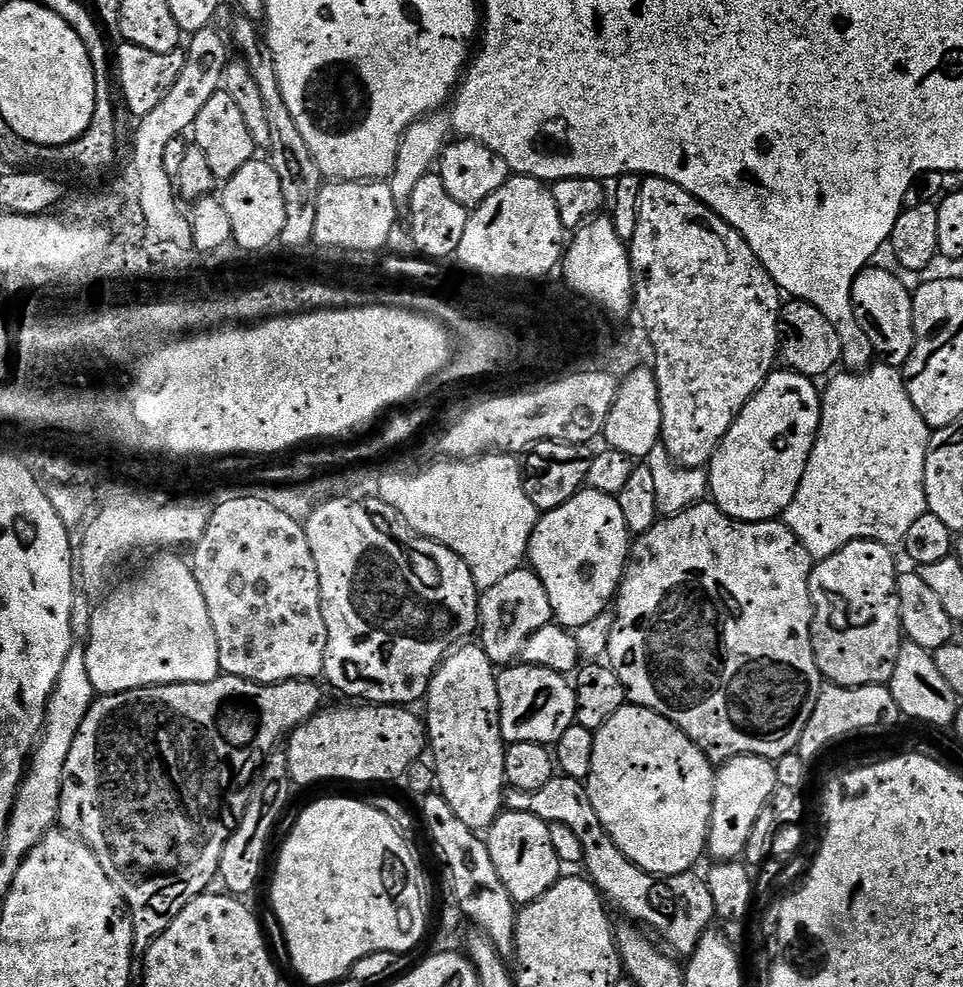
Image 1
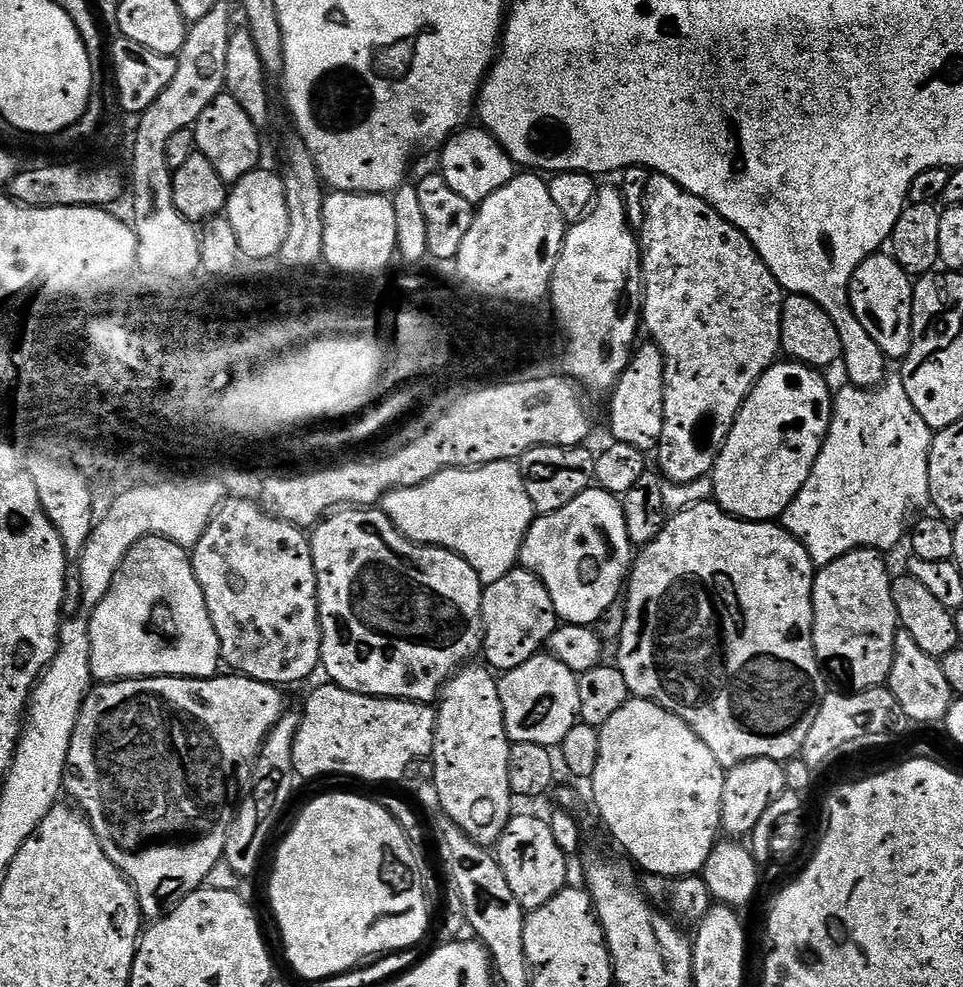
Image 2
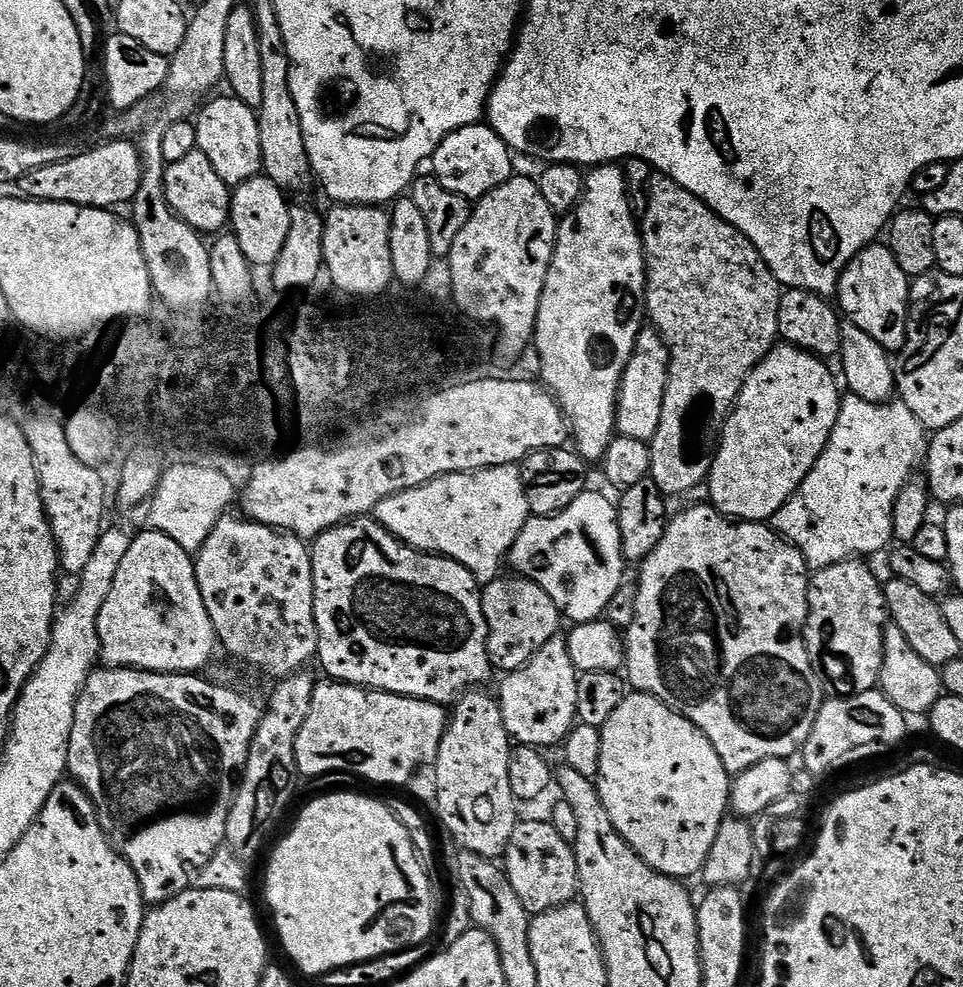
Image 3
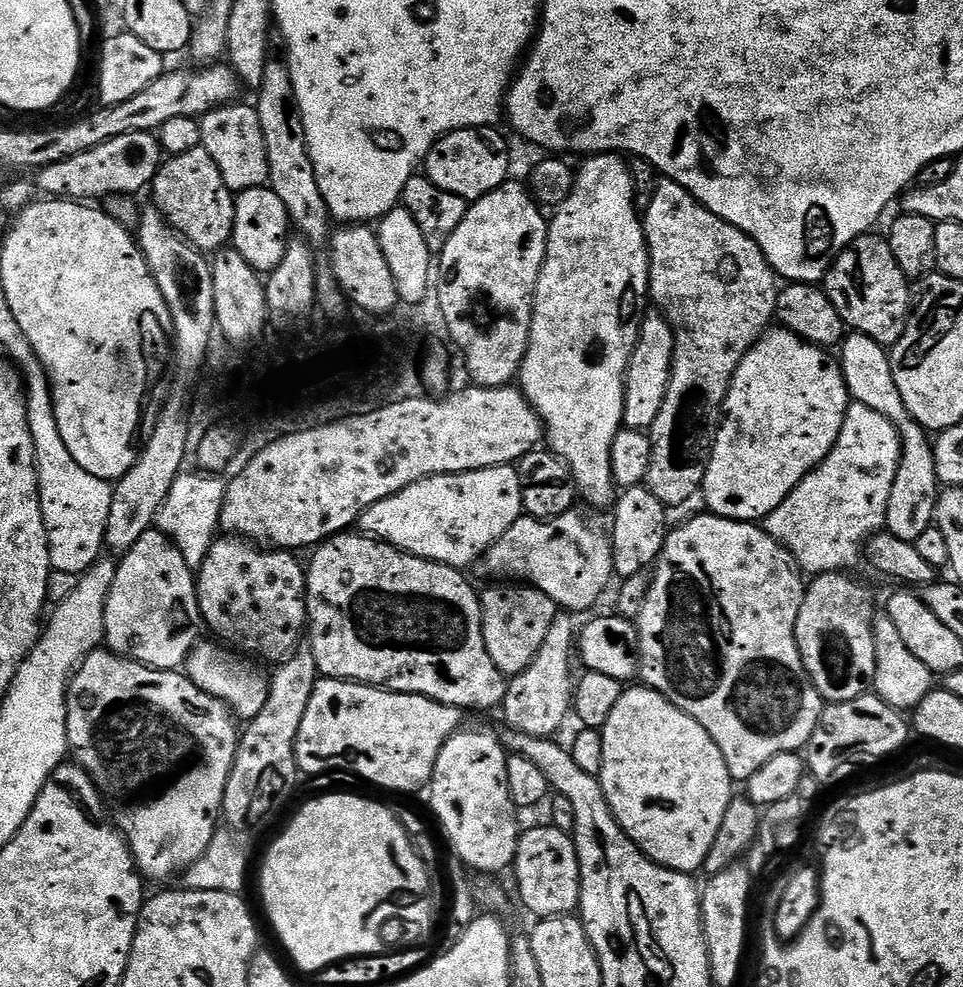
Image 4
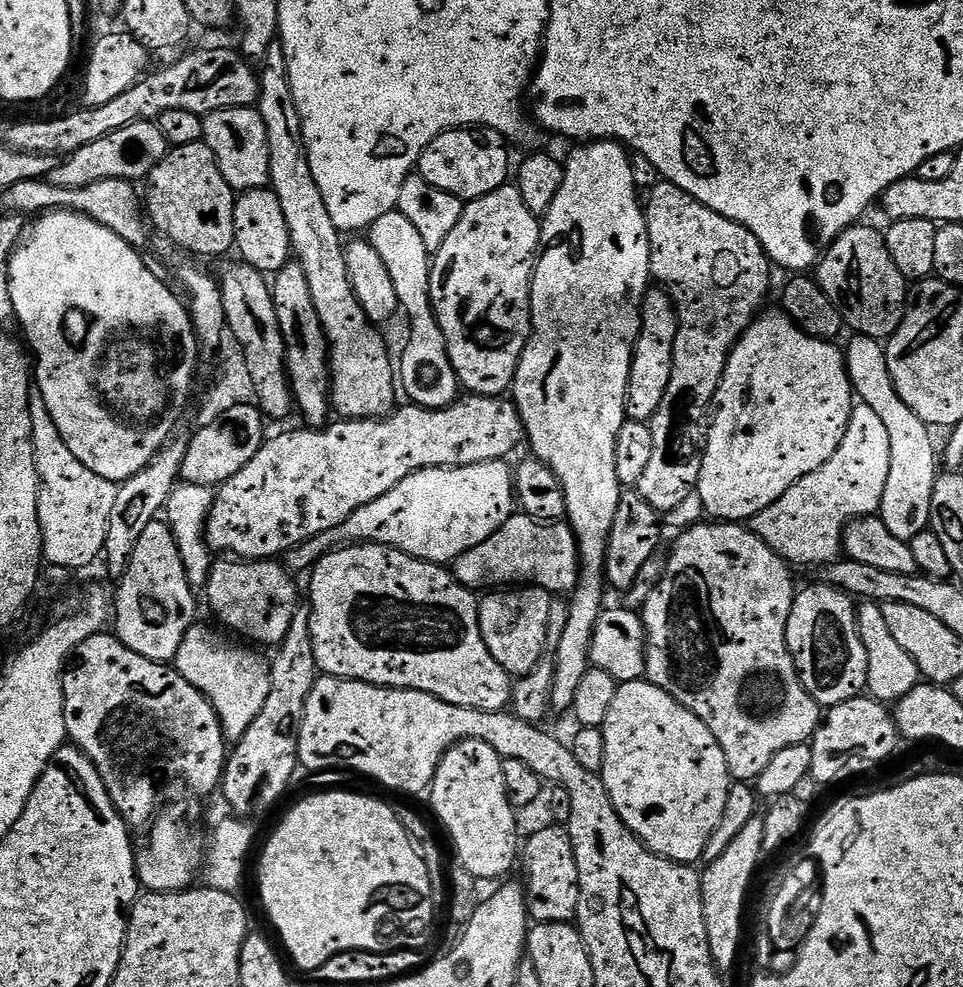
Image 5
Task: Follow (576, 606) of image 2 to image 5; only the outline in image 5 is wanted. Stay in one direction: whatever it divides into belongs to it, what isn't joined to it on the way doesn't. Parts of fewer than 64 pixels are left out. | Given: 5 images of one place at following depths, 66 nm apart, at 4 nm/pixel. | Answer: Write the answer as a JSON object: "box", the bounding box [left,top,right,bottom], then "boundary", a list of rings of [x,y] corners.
{"box":[454,514,580,594],"boundary":[[[513,514],[511,518],[503,524],[498,531],[490,534],[490,538],[486,538],[486,542],[482,542],[478,546],[474,546],[470,550],[466,550],[454,562],[454,575],[456,580],[463,588],[471,588],[473,590],[500,590],[505,586],[535,586],[544,588],[550,594],[568,594],[576,587],[576,580],[580,576],[580,555],[576,549],[576,535],[572,533],[571,528],[564,522],[541,522],[539,520],[531,520],[530,517],[523,514]]]}

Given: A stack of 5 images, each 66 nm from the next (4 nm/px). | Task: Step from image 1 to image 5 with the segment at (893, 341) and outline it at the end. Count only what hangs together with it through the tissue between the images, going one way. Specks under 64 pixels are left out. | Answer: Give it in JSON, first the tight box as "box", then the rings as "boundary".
{"box":[814,227,906,342],"boundary":[[[860,227],[847,228],[825,250],[814,269],[814,279],[853,333],[884,342],[896,333],[904,316],[906,281],[898,266],[894,266],[883,235],[872,228]]]}

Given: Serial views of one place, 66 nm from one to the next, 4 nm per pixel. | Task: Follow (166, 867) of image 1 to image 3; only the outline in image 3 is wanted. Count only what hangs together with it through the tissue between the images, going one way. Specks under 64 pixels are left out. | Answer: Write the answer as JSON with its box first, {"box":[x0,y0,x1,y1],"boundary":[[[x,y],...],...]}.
{"box":[67,666,262,906],"boundary":[[[100,666],[88,673],[86,682],[76,696],[74,726],[70,730],[68,743],[67,775],[79,784],[80,789],[92,800],[106,838],[116,849],[116,853],[134,870],[144,899],[152,906],[165,904],[170,898],[193,887],[196,874],[210,862],[210,858],[214,857],[215,852],[225,843],[227,814],[232,808],[234,781],[243,769],[250,750],[250,742],[260,721],[262,708],[259,703],[256,705],[250,697],[243,696],[232,688],[223,688],[220,684],[211,684],[202,677],[200,674],[169,674],[146,672],[143,668]]]}

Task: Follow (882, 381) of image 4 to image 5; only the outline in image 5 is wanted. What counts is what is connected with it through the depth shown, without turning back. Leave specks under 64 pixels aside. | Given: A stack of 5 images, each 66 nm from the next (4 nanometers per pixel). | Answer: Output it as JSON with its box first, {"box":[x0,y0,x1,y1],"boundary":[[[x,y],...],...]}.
{"box":[846,334,938,542],"boundary":[[[856,334],[851,338],[853,340],[849,342],[848,348],[846,347],[846,367],[852,383],[852,391],[858,397],[859,403],[870,406],[870,410],[874,410],[874,414],[878,414],[878,418],[882,418],[882,423],[886,425],[886,431],[890,433],[890,475],[886,477],[886,494],[882,494],[878,515],[882,522],[886,522],[886,530],[890,530],[890,534],[894,534],[894,538],[911,542],[915,536],[925,532],[932,523],[930,502],[934,498],[934,482],[938,475],[938,467],[936,468],[938,448],[936,452],[936,444],[932,441],[933,429],[926,422],[922,422],[922,418],[918,418],[918,414],[914,414],[914,410],[910,410],[910,406],[906,406],[906,402],[902,402],[902,398],[890,378],[885,345],[881,341],[875,340],[873,336]]]}

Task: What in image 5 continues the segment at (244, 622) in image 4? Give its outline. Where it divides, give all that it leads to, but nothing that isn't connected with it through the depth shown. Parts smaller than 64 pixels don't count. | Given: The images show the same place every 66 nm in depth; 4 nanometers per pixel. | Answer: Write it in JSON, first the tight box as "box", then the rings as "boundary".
{"box":[206,558,298,646],"boundary":[[[220,558],[213,563],[206,597],[208,596],[208,604],[212,607],[213,614],[225,624],[223,627],[229,633],[237,632],[238,635],[245,636],[240,638],[256,646],[278,646],[286,638],[298,607],[295,579],[297,577],[276,558]]]}

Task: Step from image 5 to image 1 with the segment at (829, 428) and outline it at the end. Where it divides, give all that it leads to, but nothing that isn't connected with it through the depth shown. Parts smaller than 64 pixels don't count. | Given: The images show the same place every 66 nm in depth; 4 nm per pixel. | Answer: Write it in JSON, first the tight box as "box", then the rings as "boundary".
{"box":[706,371,822,524],"boundary":[[[772,371],[724,435],[706,471],[711,499],[730,519],[757,524],[783,517],[790,506],[820,429],[822,392],[812,384],[811,376]]]}

